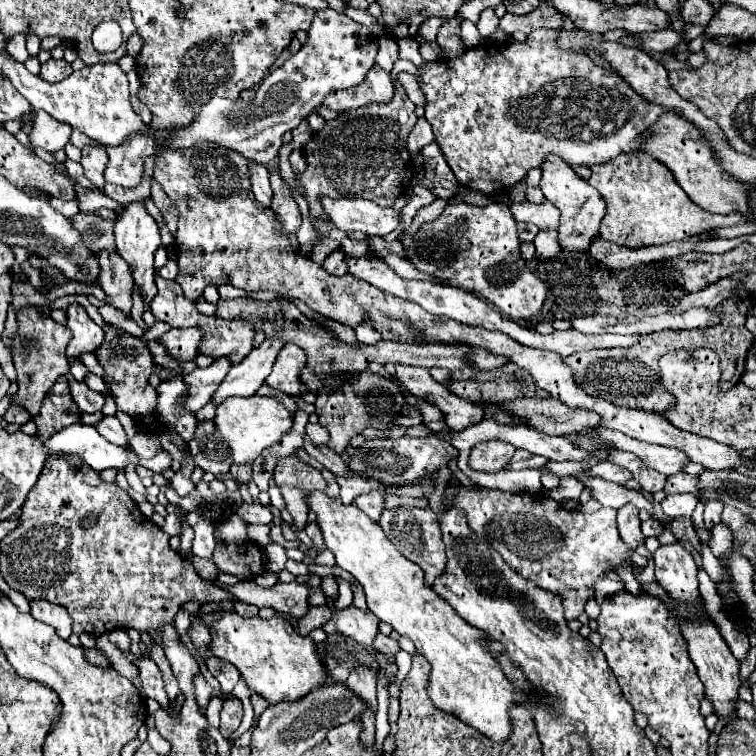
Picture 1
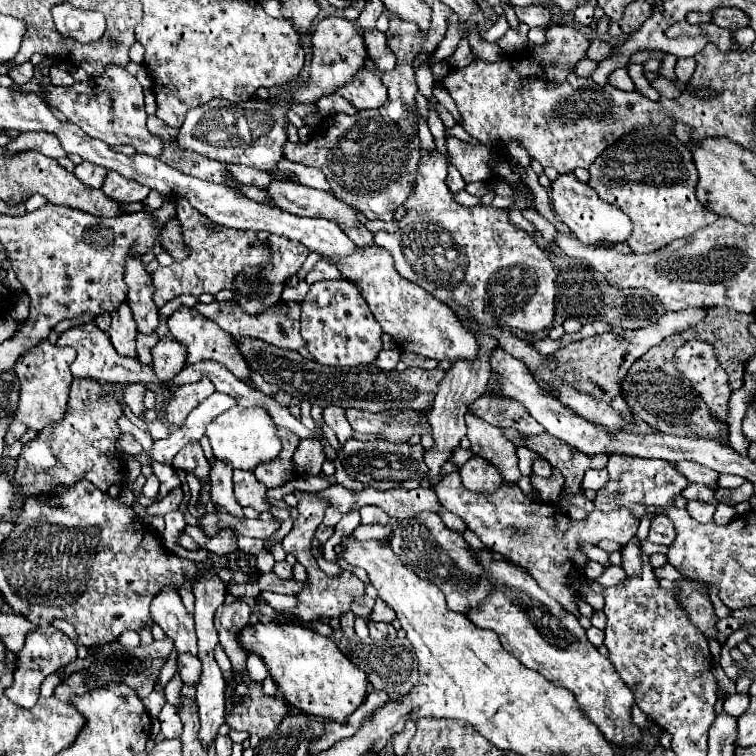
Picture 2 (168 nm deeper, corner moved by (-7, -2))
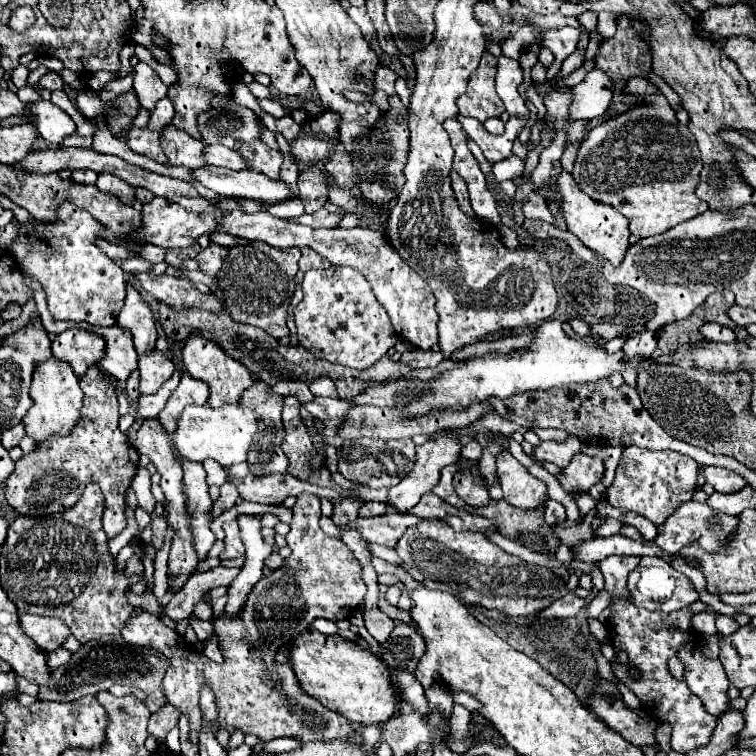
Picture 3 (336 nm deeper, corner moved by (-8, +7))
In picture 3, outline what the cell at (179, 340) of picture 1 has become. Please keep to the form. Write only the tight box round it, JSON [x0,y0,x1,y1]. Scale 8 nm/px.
[138,348,176,394]

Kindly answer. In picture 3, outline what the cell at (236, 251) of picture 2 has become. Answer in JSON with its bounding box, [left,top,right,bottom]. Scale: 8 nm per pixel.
[196,246,228,278]

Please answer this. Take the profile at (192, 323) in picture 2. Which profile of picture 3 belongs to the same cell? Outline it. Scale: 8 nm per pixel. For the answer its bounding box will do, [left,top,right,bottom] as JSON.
[182,332,252,406]

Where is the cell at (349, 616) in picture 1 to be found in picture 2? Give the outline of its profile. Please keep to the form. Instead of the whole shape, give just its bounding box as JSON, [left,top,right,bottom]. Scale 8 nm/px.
[369,599,395,621]

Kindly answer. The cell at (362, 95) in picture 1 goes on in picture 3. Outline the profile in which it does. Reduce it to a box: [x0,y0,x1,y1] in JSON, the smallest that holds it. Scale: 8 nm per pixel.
[372,64,398,96]

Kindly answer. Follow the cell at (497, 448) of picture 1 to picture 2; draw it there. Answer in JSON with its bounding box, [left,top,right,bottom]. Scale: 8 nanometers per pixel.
[459,457,503,495]

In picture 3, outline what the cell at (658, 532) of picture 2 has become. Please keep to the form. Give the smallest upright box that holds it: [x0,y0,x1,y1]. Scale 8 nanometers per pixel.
[654,502,738,554]

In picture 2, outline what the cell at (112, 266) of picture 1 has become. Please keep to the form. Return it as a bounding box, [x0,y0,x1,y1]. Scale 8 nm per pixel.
[109,303,137,357]

